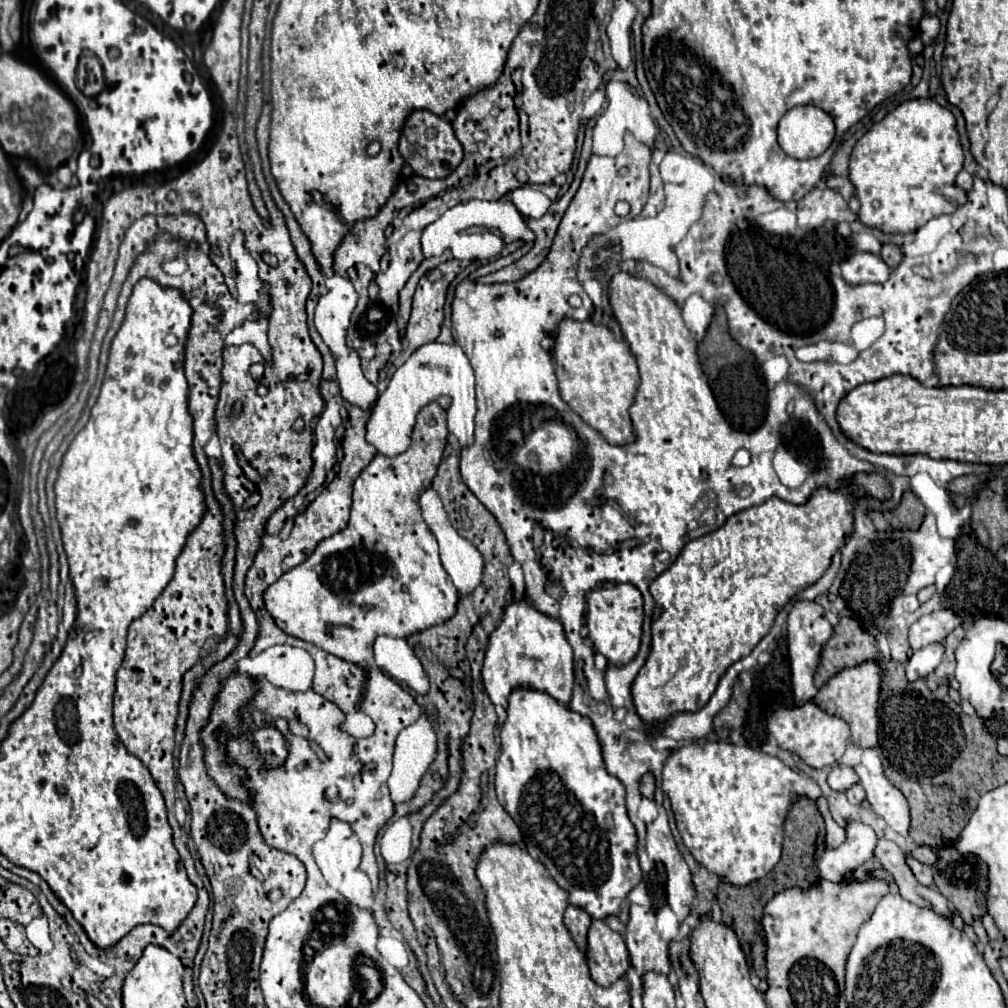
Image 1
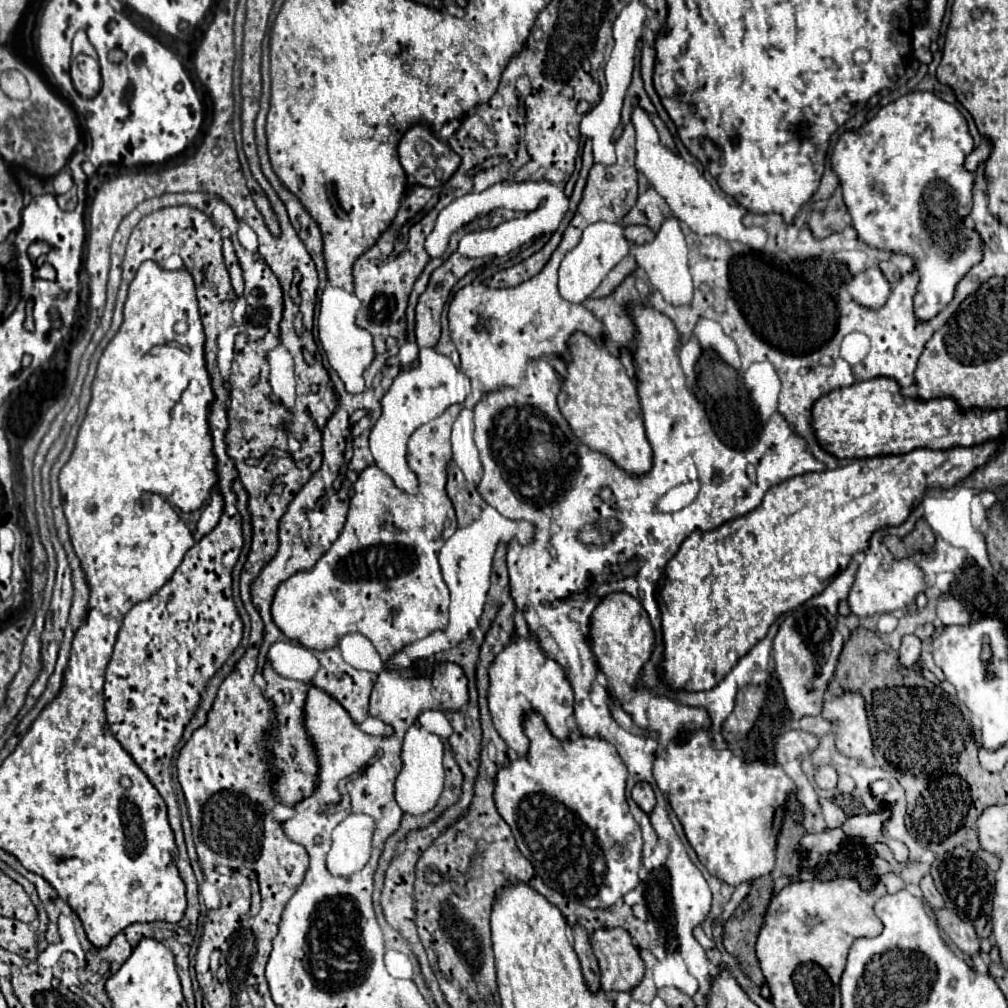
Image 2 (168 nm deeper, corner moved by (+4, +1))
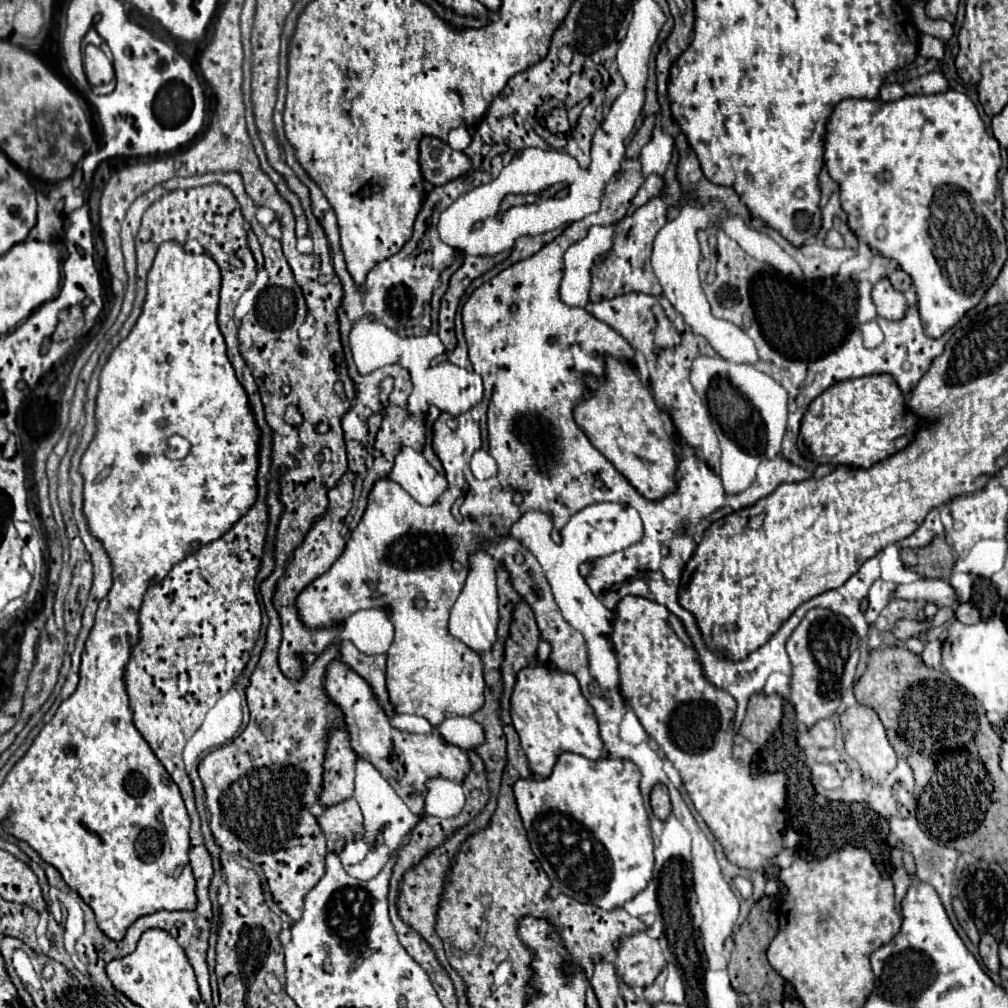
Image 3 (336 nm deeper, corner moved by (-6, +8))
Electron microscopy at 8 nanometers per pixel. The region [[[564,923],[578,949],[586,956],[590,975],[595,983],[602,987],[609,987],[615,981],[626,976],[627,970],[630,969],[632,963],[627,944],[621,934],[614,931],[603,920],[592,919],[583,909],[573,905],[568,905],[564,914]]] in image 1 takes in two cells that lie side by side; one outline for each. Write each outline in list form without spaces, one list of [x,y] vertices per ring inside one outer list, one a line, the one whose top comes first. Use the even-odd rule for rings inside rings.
[[[568,905],[564,914],[564,923],[571,938],[584,955],[587,953],[587,936],[591,922],[591,916],[583,909]]]
[[[592,919],[585,956],[593,981],[602,987],[622,979],[632,966],[622,935],[600,919]]]

